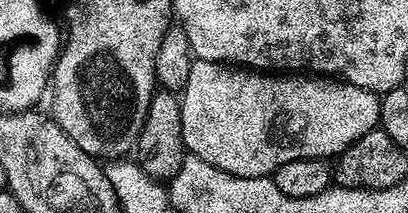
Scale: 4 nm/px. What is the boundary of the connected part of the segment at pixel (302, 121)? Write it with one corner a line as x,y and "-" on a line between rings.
194,60
191,67
191,79
187,79
187,87
180,94
181,118
183,119
183,143
192,156
203,159
203,163
211,163
211,167
219,167
219,171
227,171
240,177
267,177
274,173
283,163
295,163
295,159
333,159
363,135
374,132
381,120
381,97
367,91
363,87
355,87
349,81
334,79
324,75
278,75
273,71
254,71
244,67
234,67
220,61

